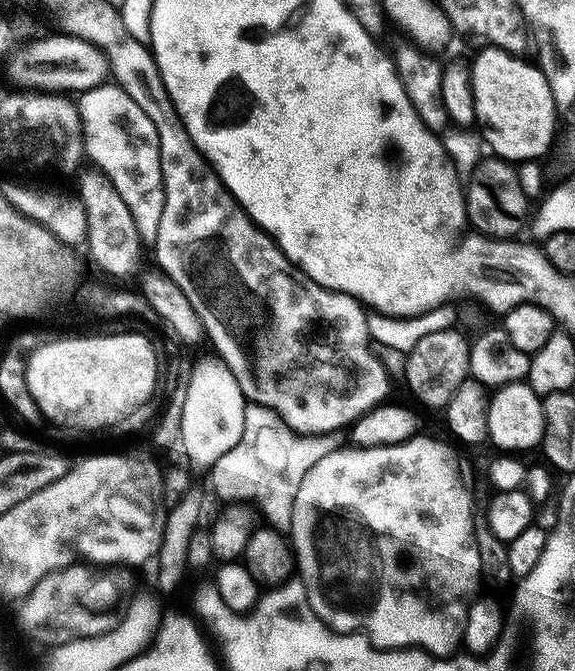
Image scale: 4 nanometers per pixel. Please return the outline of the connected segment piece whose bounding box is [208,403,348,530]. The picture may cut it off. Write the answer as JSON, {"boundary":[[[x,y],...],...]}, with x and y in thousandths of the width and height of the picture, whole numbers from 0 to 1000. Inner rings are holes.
{"boundary":[[[440,601],[428,608],[426,641],[417,659],[367,694],[362,703],[365,721],[383,744],[397,745],[390,748],[440,748],[447,744],[477,787],[503,788],[511,742],[525,715],[546,690],[603,660],[603,645],[590,639],[563,648],[527,650],[497,635],[487,621],[477,620],[471,610]]]}

